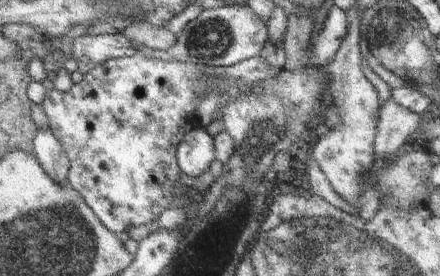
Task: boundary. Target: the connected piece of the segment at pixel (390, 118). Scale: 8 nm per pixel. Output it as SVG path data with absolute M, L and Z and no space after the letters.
M390 97L380 108L378 135L374 142L374 152L381 160L391 160L410 146L411 137L421 126L423 116L413 110L403 108Z

